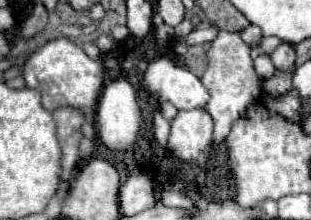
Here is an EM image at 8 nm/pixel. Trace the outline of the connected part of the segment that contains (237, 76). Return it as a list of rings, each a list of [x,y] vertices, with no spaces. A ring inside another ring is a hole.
[[[218,31],[212,47],[208,49],[208,69],[202,83],[210,89],[210,105],[206,105],[206,111],[214,119],[214,143],[222,143],[230,133],[232,123],[246,113],[254,99],[260,97],[260,79],[254,71],[250,47],[240,39],[238,33]]]

